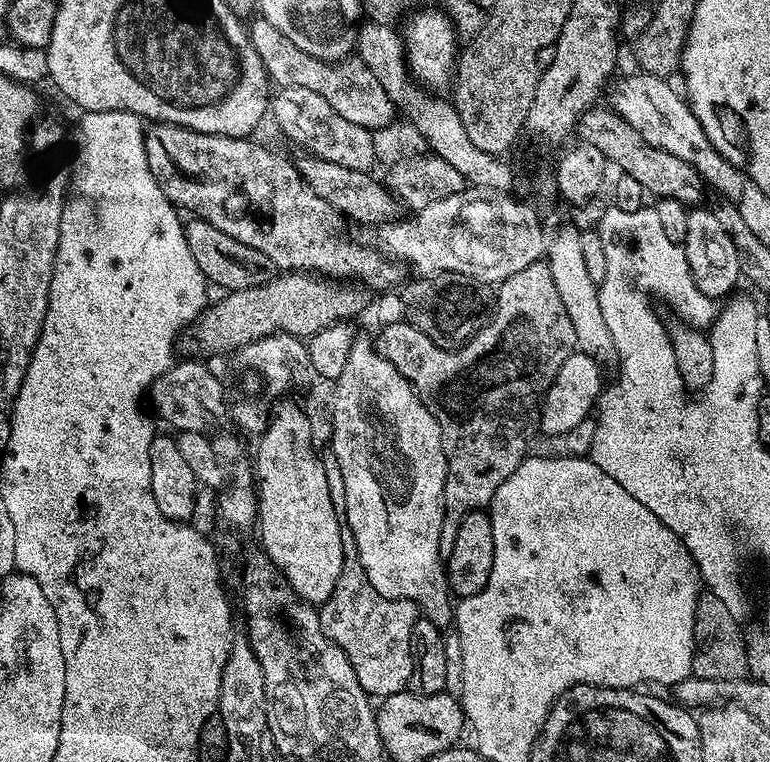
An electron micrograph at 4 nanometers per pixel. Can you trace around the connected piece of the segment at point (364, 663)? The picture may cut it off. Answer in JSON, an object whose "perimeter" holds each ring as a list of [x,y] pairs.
{"perimeter":[[[321,451],[320,460],[325,465],[326,486],[330,486],[330,503],[338,517],[344,555],[342,574],[338,574],[334,594],[330,594],[328,601],[318,608],[322,630],[344,651],[346,658],[350,658],[350,666],[354,666],[354,674],[358,674],[358,682],[369,697],[398,694],[408,688],[408,679],[412,677],[410,634],[418,618],[418,609],[414,602],[391,600],[370,586],[370,578],[366,578],[350,522],[346,518],[346,482],[342,482],[342,470],[333,462],[331,451]]]}

